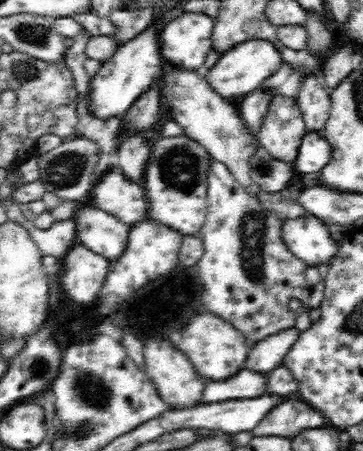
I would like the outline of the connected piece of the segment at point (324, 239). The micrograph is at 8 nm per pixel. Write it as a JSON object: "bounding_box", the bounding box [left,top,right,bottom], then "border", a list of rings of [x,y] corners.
{"bounding_box":[282,215,341,268],"border":[[[312,215],[284,220],[282,238],[288,249],[308,268],[331,263],[341,245],[332,237],[324,221]]]}

